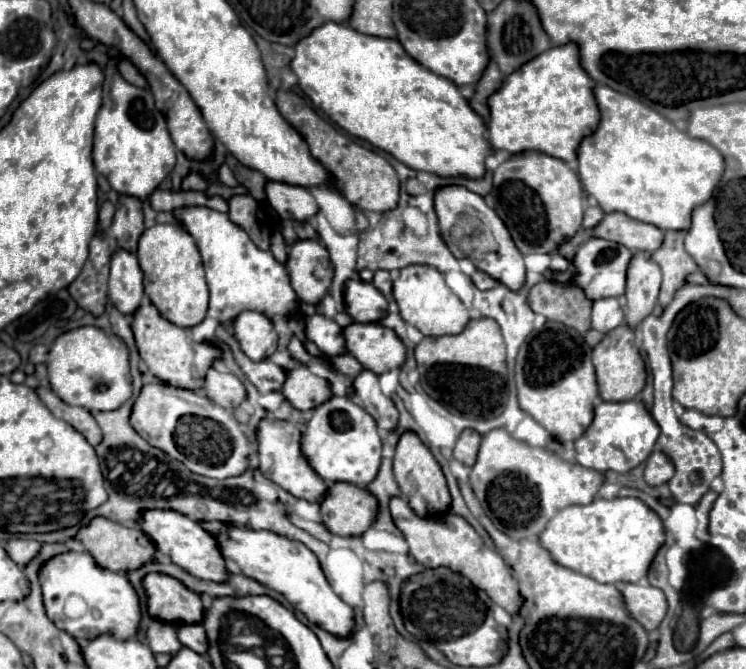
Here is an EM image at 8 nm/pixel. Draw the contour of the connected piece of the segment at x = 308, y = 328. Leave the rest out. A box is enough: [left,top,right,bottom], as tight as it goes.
[303,312,347,354]

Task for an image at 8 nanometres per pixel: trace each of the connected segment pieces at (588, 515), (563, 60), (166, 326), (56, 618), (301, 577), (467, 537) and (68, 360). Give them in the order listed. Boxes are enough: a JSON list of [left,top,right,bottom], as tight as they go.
[[539,498,665,584],[489,42,601,162],[131,304,223,392],[39,552,141,640],[217,526,355,638],[389,496,523,616],[47,326,133,410]]

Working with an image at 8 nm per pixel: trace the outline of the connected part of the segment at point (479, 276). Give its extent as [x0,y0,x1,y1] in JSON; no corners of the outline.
[471,270,497,290]

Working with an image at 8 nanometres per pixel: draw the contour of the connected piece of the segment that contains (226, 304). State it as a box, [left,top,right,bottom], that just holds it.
[173,206,297,322]

